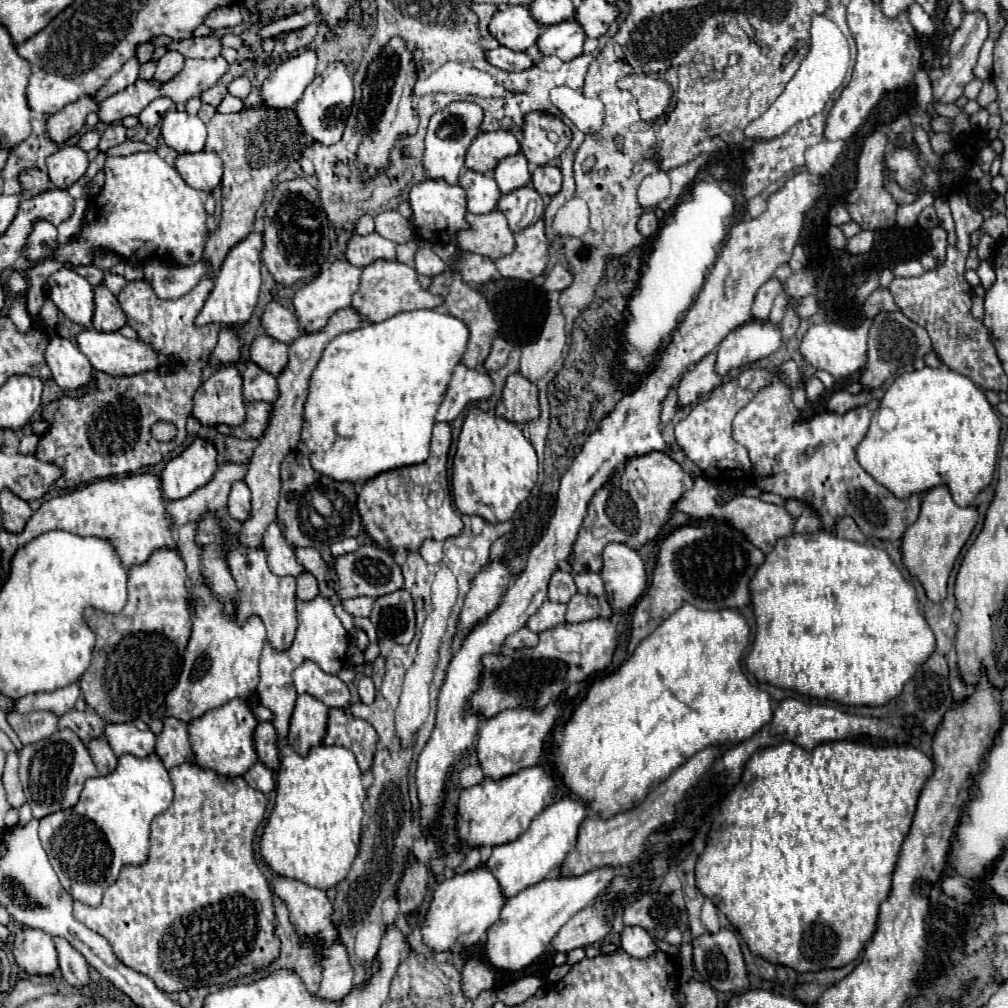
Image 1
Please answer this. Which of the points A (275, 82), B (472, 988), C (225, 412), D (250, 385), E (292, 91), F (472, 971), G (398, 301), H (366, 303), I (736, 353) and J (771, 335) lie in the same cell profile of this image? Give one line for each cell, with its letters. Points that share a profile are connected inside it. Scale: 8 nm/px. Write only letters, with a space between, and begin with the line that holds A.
A E
B F
C
D
G H
I J

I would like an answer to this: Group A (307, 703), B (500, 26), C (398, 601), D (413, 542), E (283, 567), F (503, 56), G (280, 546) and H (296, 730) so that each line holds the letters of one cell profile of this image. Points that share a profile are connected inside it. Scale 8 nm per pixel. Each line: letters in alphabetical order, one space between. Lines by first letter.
A H
B
C
D
E G
F

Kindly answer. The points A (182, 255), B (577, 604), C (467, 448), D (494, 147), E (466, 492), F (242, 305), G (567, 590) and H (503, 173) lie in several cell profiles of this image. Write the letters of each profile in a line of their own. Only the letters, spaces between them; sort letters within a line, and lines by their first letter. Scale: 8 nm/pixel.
A
B
C E
D
F
G
H

